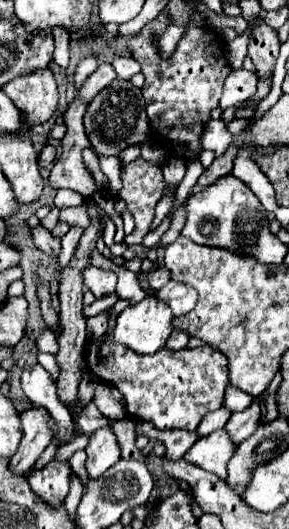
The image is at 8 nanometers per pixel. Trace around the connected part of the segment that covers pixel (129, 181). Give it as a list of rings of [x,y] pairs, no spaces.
[[[136,158],[134,162],[122,166],[120,178],[122,190],[118,192],[118,198],[126,202],[126,208],[130,210],[136,222],[134,232],[128,234],[124,242],[140,244],[152,226],[154,208],[162,196],[162,170],[152,162],[146,162],[144,158]]]

